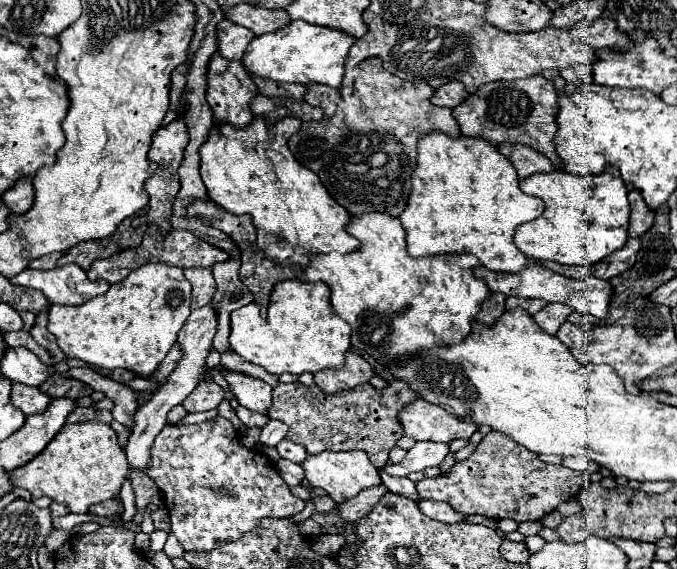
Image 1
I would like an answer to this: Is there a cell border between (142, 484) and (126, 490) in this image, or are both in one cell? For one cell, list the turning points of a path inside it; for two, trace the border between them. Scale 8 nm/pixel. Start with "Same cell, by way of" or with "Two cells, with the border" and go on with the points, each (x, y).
Two cells, with the border (129, 478), (130, 483), (132, 483), (132, 489), (134, 489), (134, 495), (136, 496), (136, 507), (138, 510), (133, 520)

